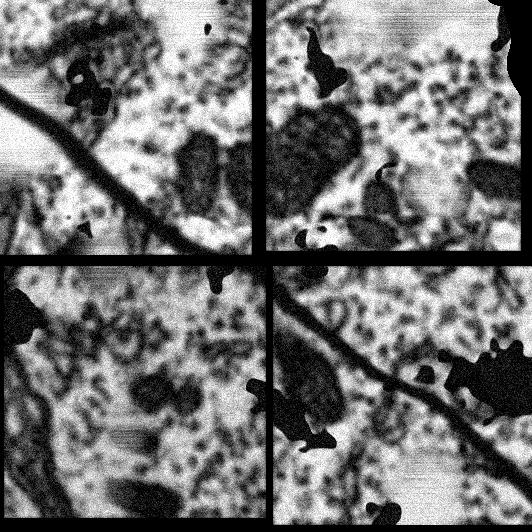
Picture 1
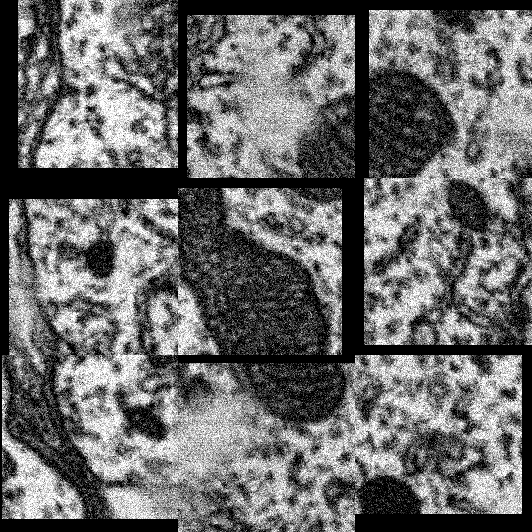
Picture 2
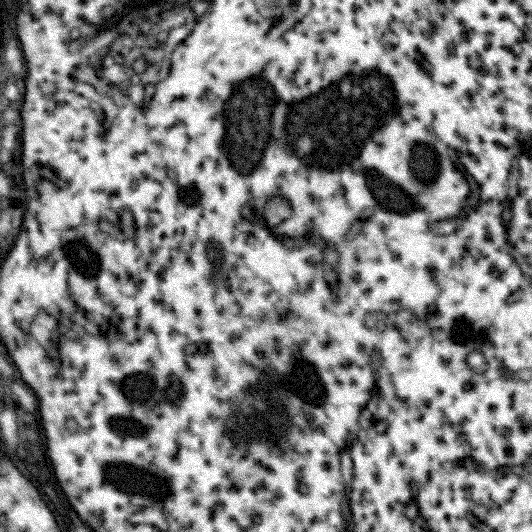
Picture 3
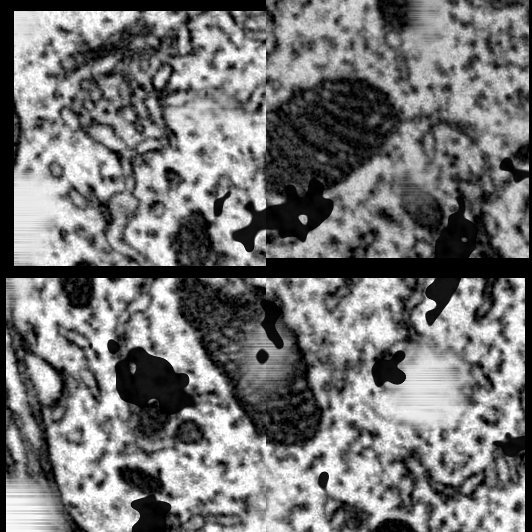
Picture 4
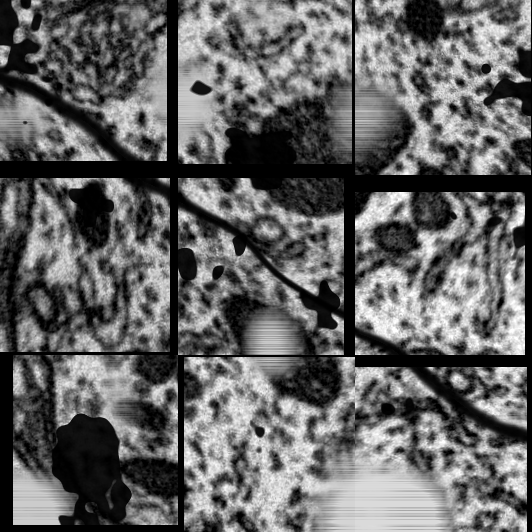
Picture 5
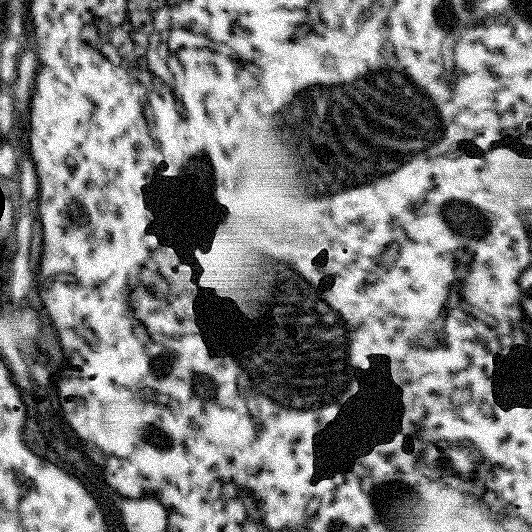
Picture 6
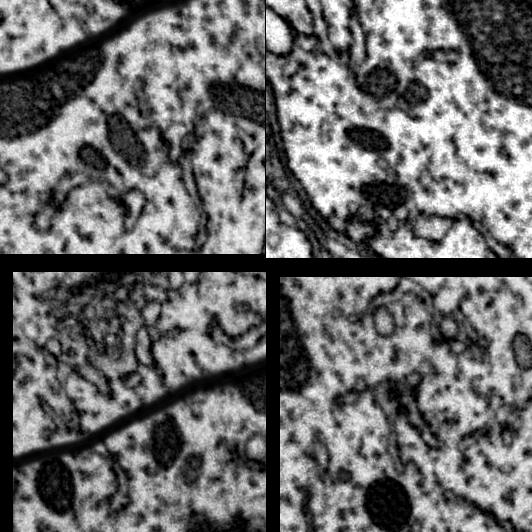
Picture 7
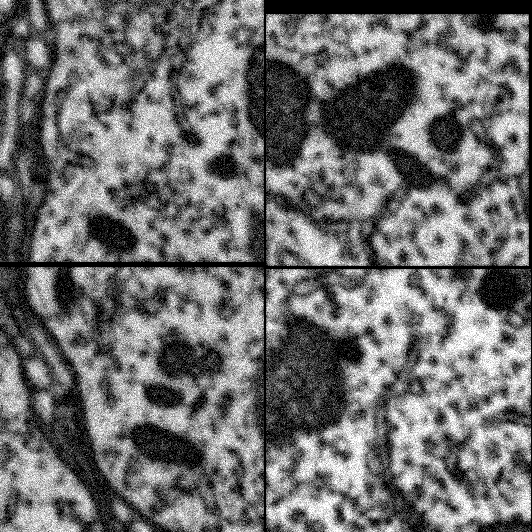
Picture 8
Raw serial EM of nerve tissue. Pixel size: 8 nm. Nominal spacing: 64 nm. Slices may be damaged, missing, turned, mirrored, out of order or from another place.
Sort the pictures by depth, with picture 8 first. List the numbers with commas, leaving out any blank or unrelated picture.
8, 3, 1, 5, 7, 4, 2, 6

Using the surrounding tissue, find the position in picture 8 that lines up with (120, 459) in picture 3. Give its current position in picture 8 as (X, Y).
(159, 430)

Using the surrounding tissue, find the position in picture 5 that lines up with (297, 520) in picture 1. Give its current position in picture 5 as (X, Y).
(291, 500)

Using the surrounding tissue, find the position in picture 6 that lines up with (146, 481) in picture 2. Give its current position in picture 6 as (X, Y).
(157, 491)

